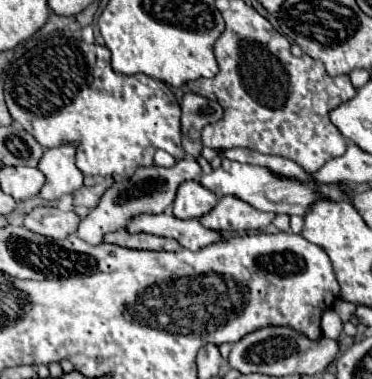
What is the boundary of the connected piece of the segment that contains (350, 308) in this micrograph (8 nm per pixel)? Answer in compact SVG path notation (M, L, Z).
M339 297L339 299L335 301L333 309L339 313L339 317L341 317L343 321L347 321L347 319L355 313L355 303L349 303L349 301L345 301L343 297Z

